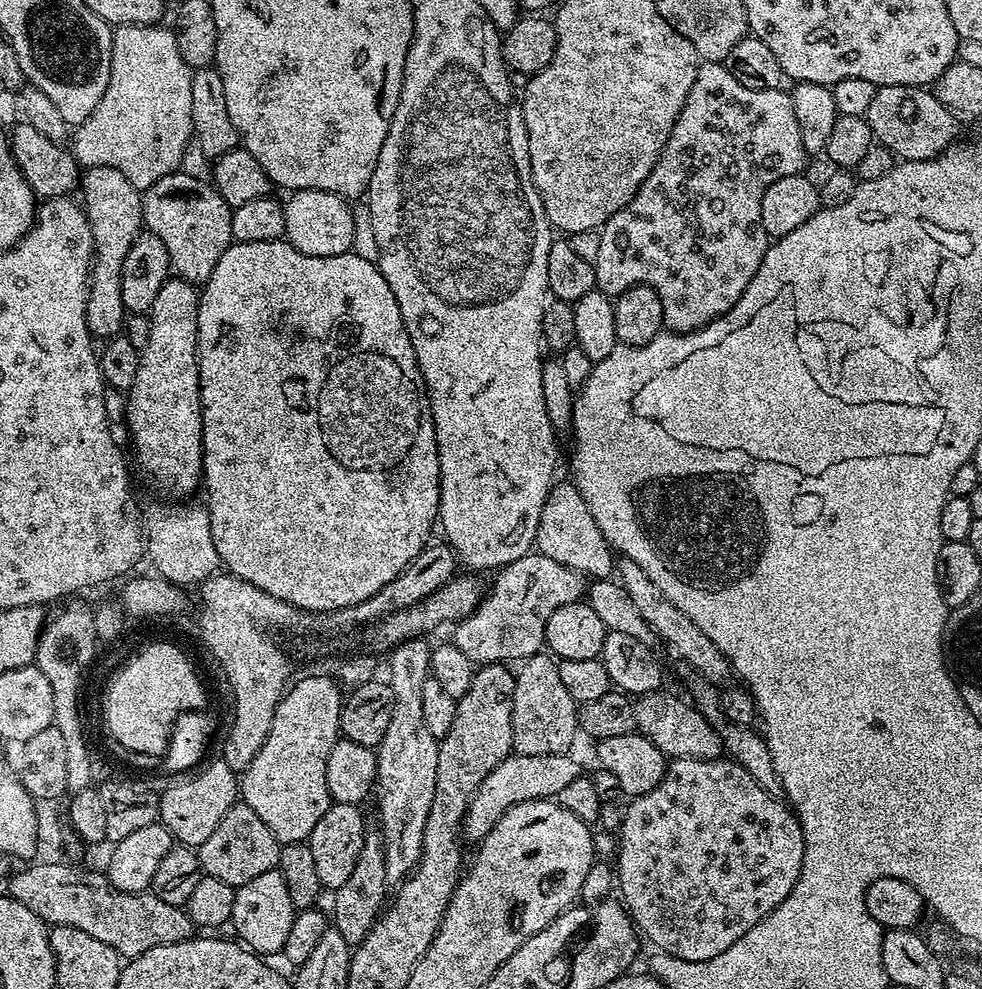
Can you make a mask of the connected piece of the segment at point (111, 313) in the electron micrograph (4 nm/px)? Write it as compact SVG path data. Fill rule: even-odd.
M94 166L87 169L82 176L82 192L83 188L82 207L87 212L92 227L94 253L86 302L86 322L93 337L111 338L126 324L122 302L122 262L126 262L130 246L134 246L144 228L140 205L142 192L128 181L122 170L114 170L114 166Z

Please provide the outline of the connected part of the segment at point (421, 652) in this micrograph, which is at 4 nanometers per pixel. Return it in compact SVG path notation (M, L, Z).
M417 638L404 640L387 653L388 676L386 682L394 694L394 710L390 714L390 726L386 726L386 734L382 738L376 753L376 783L374 785L374 801L380 811L378 831L384 842L386 858L386 874L389 881L400 882L416 869L422 854L422 834L426 830L426 818L430 814L430 802L434 802L434 778L438 770L438 738L426 730L426 722L422 719L422 686L430 679L432 667L430 658L432 648L427 639Z

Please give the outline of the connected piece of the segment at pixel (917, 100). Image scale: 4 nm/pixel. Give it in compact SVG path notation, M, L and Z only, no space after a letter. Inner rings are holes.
M879 85L874 99L870 101L865 120L872 127L873 139L879 143L881 141L903 161L932 160L951 147L959 137L957 136L959 119L955 113L938 102L933 91L922 86Z

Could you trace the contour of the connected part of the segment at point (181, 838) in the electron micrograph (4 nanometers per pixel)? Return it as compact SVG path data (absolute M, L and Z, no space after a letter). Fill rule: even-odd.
M216 758L205 772L199 772L195 773L197 776L193 780L172 784L165 792L159 793L159 823L166 826L177 845L187 846L193 850L199 849L200 844L206 842L210 834L214 834L218 822L226 818L226 810L230 810L238 800L237 773L232 772L230 766L226 766L223 758Z

